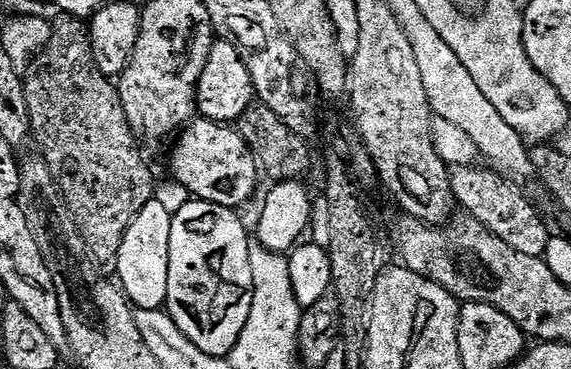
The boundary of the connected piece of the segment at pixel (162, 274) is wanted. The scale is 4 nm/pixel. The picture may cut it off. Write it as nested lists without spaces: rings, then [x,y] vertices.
[[[159,198],[152,199],[149,204],[137,214],[131,221],[131,226],[126,230],[125,240],[121,244],[121,252],[118,253],[116,262],[116,273],[119,274],[120,287],[128,297],[128,301],[136,309],[157,310],[166,305],[168,296],[168,274],[169,274],[169,235],[172,232],[172,211],[160,201]]]

